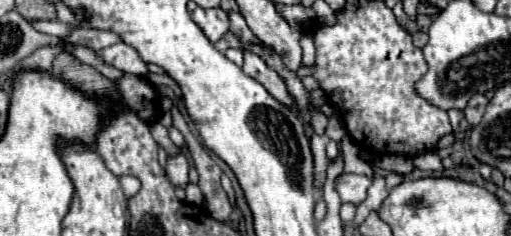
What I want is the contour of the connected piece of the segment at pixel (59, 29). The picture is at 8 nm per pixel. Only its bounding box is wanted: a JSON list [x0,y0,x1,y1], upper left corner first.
[31,19,71,37]

